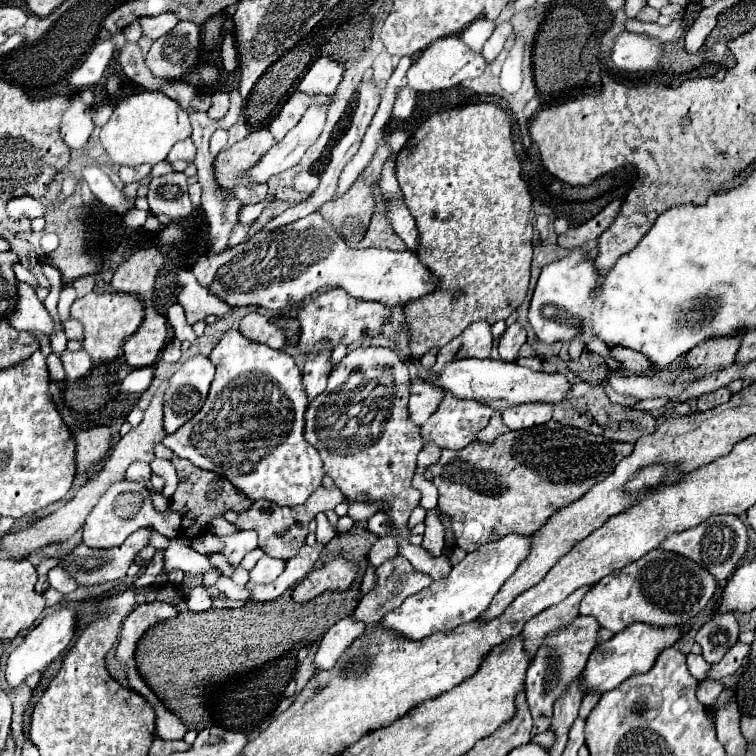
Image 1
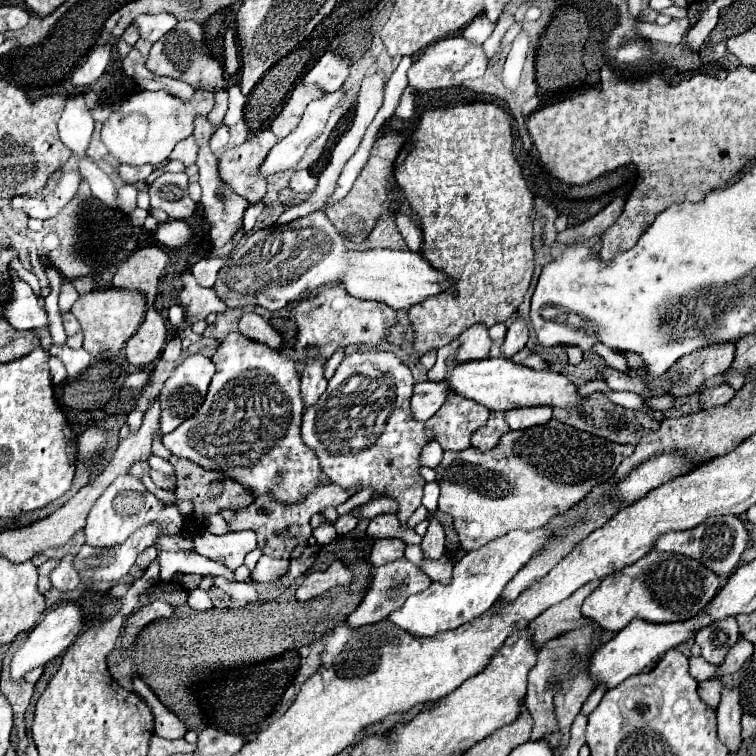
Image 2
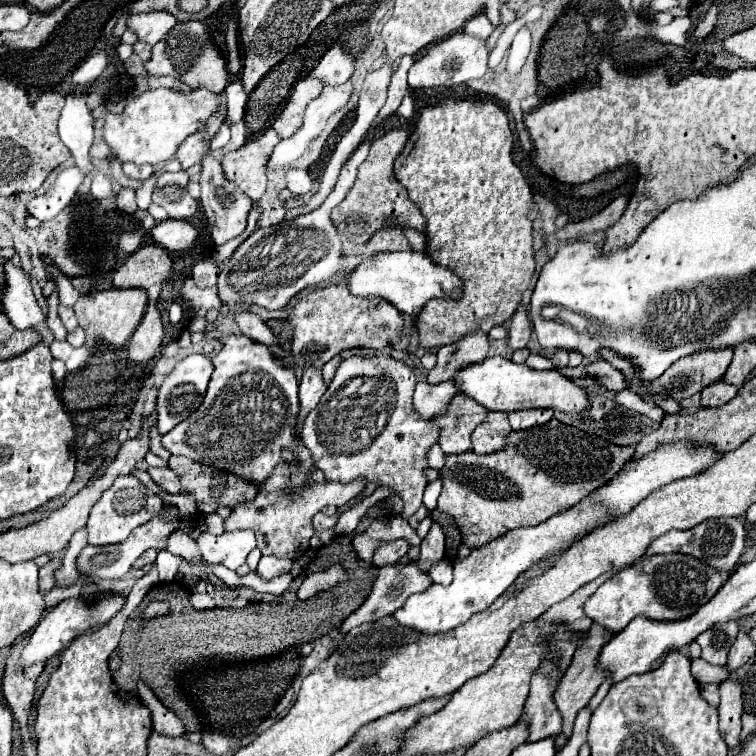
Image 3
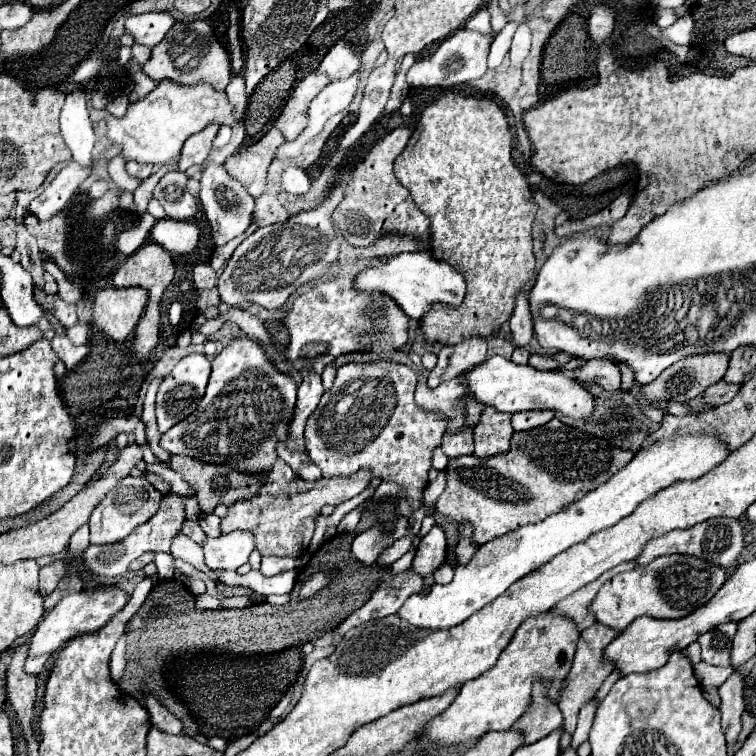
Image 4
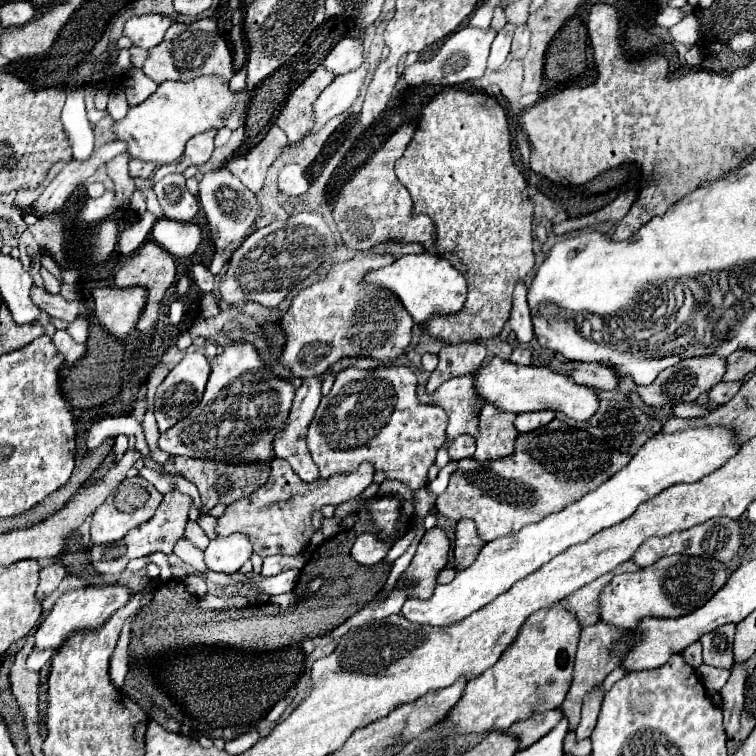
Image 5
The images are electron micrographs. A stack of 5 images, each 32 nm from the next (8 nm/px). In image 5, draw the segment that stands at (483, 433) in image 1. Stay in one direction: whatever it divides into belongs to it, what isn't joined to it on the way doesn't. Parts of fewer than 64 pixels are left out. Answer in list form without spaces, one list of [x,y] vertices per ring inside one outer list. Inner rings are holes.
[[[486,404],[480,412],[480,436],[476,438],[476,462],[506,458],[514,452],[514,440],[520,432],[514,426],[516,414],[504,412],[494,404]]]

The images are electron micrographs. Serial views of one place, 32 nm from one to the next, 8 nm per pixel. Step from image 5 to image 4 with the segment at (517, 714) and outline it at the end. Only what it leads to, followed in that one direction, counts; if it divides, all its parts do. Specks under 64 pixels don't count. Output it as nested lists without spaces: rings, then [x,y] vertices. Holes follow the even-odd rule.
[[[540,612],[538,616],[530,616],[516,630],[512,644],[508,644],[508,648],[500,654],[498,662],[476,680],[468,680],[448,712],[444,712],[444,716],[436,716],[436,720],[424,728],[424,740],[450,746],[470,738],[480,738],[492,730],[510,730],[510,726],[522,718],[532,704],[534,680],[540,680],[546,688],[546,698],[552,704],[558,704],[560,690],[568,678],[568,670],[572,668],[578,636],[580,630],[568,616],[554,612]]]

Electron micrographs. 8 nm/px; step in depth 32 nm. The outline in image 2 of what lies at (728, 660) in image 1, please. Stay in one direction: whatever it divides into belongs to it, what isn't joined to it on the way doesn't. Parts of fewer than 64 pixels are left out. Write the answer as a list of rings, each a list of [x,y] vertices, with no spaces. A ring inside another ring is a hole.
[[[740,636],[738,642],[730,648],[730,652],[728,652],[724,664],[718,666],[718,668],[720,668],[722,674],[732,674],[732,672],[736,672],[752,654],[754,654],[754,644],[748,642],[748,640],[744,640],[744,638]]]

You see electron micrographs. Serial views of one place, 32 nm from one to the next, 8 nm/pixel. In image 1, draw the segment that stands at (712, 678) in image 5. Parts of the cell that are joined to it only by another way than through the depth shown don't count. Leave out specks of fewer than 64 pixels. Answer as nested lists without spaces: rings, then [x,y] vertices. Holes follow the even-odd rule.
[[[688,654],[688,666],[690,666],[690,674],[696,680],[704,680],[708,670],[710,670],[710,664],[706,664],[706,660],[702,656],[696,656],[696,654]]]

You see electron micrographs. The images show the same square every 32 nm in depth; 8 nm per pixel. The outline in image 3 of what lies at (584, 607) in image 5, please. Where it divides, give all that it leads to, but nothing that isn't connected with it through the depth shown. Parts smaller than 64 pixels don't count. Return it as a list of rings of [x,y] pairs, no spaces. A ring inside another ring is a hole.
[[[616,568],[616,570],[612,570],[612,572],[606,572],[602,578],[596,578],[596,580],[592,580],[592,582],[588,582],[584,588],[576,590],[576,592],[574,592],[572,596],[568,596],[566,600],[554,604],[548,612],[542,614],[542,618],[544,618],[544,620],[552,620],[552,622],[566,622],[568,626],[572,626],[572,628],[578,630],[578,632],[580,632],[580,630],[588,630],[594,620],[586,616],[584,604],[586,604],[586,600],[598,590],[598,586],[600,586],[604,580],[608,580],[608,578],[610,578],[614,572],[618,572],[618,570],[622,570],[622,568]]]

